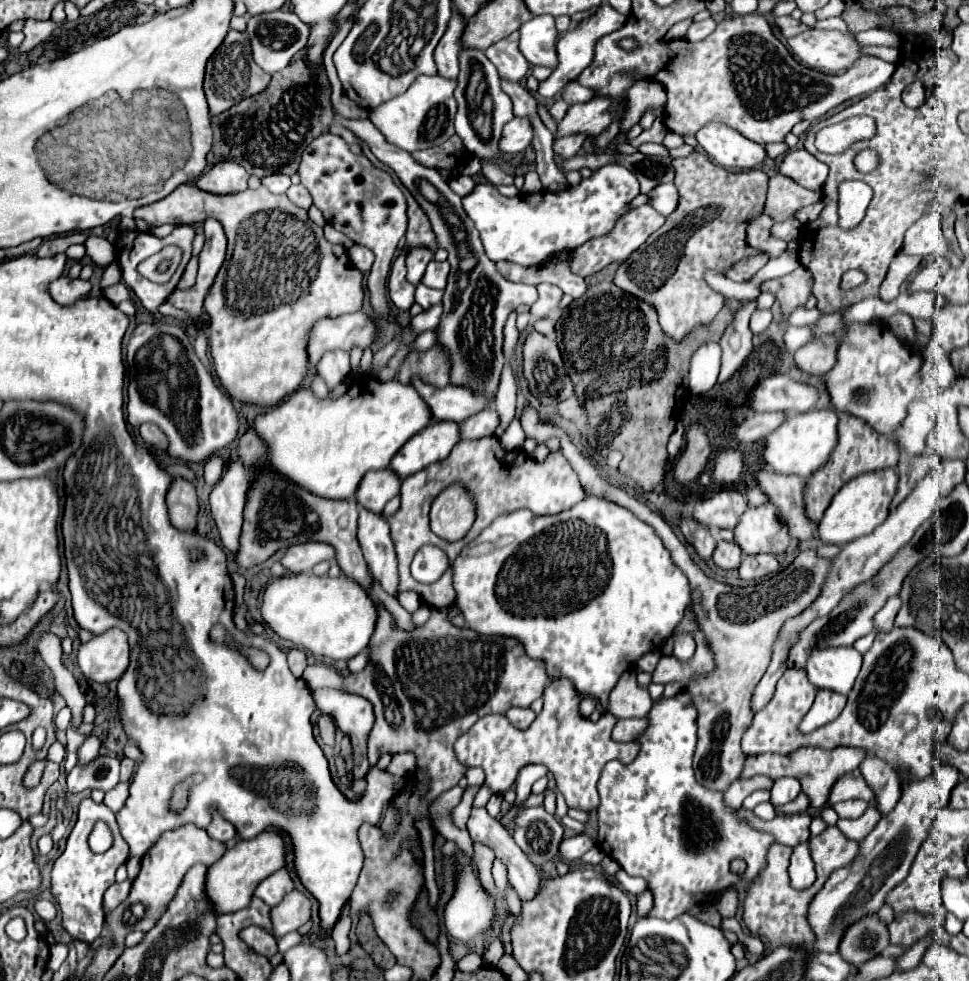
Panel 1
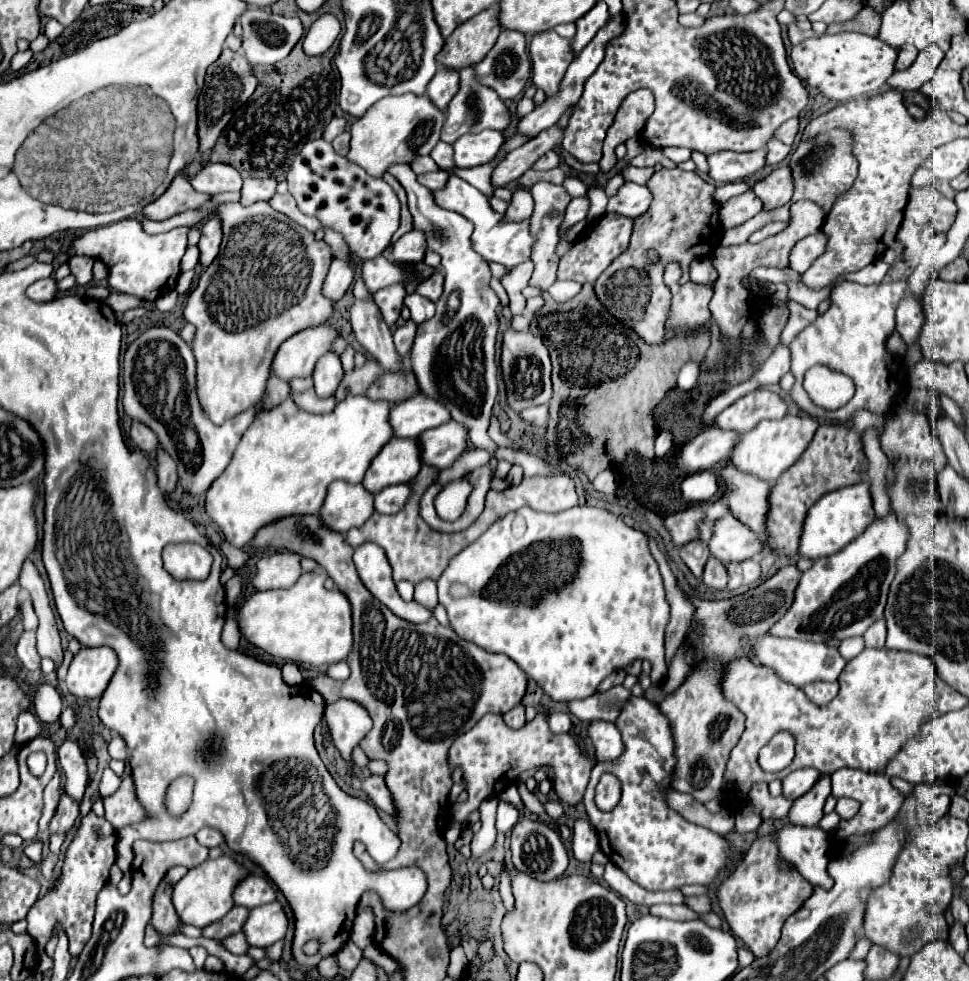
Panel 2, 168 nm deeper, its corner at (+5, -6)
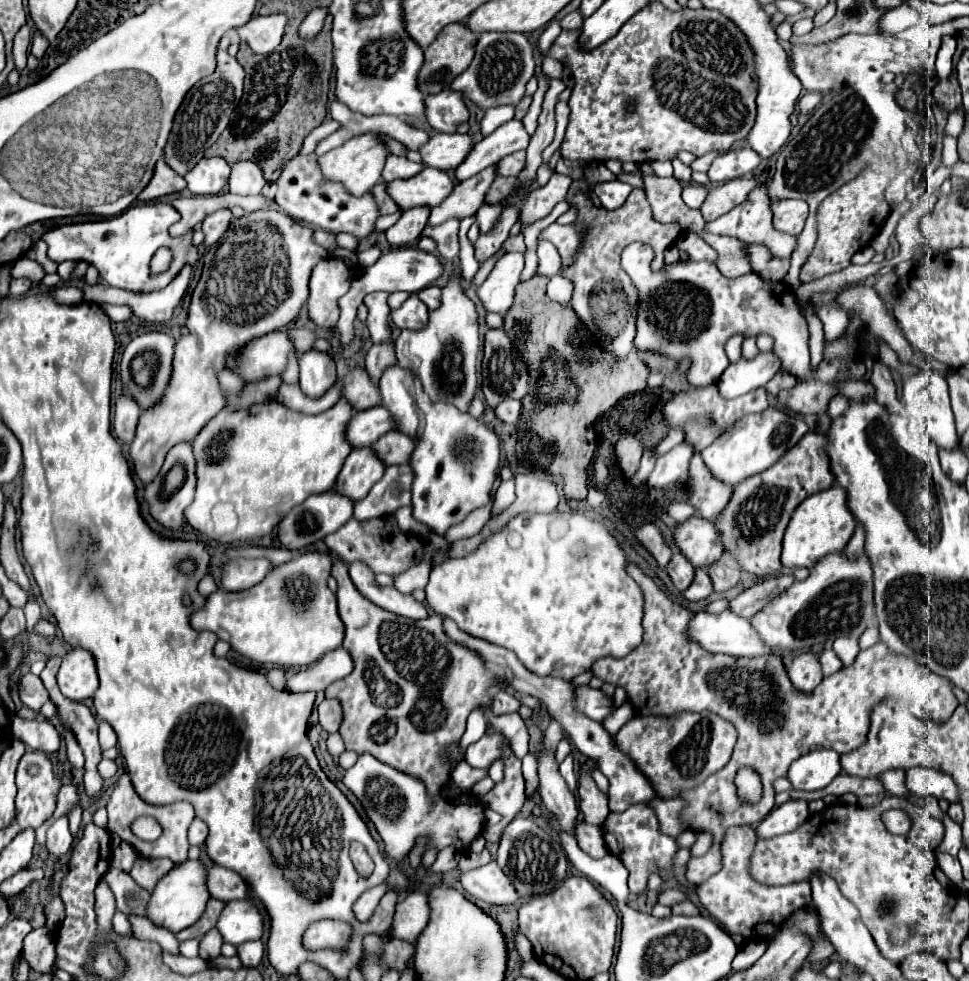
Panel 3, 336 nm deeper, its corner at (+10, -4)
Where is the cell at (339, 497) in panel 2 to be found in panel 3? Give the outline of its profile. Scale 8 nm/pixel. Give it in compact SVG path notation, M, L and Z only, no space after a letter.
M336 490L314 494L314 496L306 498L300 506L294 506L284 516L284 520L278 526L280 542L284 548L290 548L290 550L308 548L310 544L324 540L328 534L336 532L340 526L344 526L348 520L352 520L352 514L354 514L354 502L350 498L344 498L344 494L338 494Z

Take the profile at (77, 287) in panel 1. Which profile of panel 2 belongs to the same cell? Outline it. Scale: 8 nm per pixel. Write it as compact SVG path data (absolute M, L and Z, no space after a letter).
M43 278L43 280L37 280L33 282L25 294L35 300L35 302L47 302L47 300L53 300L57 296L57 288L55 288L55 278Z

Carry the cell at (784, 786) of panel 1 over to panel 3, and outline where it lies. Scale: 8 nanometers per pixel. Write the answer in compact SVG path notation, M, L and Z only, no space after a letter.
M814 750L792 762L786 774L792 790L818 790L828 786L840 774L838 758L834 750Z

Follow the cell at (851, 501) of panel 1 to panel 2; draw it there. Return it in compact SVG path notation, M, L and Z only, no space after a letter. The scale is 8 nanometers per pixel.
M859 482L855 486L847 486L847 488L829 492L821 500L817 500L817 504L813 504L813 508L807 512L805 528L801 530L799 556L811 558L811 560L831 556L831 554L839 552L841 548L845 548L861 532L865 532L865 528L873 520L875 520L875 512L873 512L873 502L871 502L871 494L869 494L869 484Z

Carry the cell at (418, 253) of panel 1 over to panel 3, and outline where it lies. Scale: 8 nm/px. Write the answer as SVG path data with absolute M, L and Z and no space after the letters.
M424 208L406 210L402 218L386 232L388 244L394 248L404 248L404 246L414 244L422 236L428 216L430 216L430 210L424 210Z

